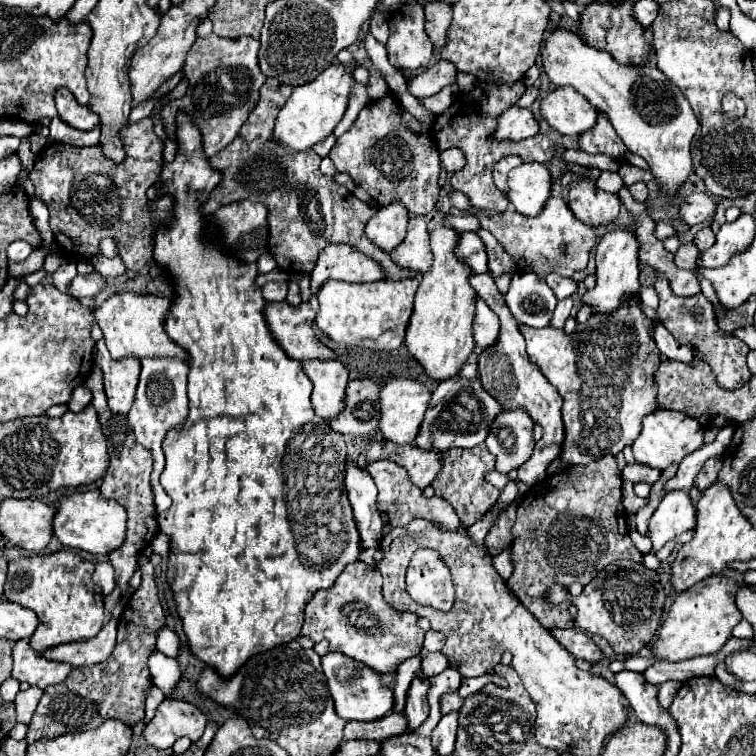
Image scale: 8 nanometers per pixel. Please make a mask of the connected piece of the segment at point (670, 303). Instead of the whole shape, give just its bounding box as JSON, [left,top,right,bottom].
[654,273,750,391]

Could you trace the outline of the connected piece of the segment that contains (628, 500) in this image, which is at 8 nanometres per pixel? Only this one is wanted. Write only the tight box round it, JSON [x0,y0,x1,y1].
[622,481,646,513]

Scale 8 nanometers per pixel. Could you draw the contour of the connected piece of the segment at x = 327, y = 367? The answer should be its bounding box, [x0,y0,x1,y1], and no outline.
[302,359,348,419]

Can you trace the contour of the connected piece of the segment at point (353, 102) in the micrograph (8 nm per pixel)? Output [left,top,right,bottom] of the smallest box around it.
[332,83,370,137]

